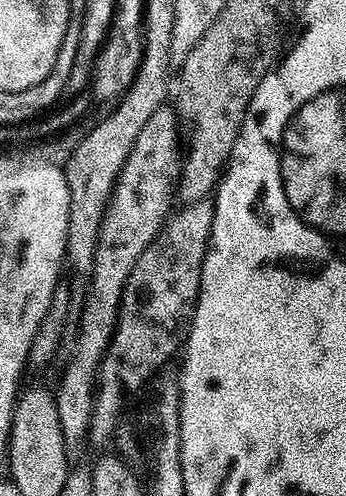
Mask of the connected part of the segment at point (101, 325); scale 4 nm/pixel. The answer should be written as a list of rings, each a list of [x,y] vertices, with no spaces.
[[[159,111],[152,115],[152,119],[143,127],[140,131],[140,135],[136,139],[136,143],[132,147],[132,151],[128,155],[128,159],[122,164],[122,169],[118,173],[118,179],[114,183],[114,191],[110,195],[110,203],[105,217],[102,219],[102,228],[98,231],[98,248],[94,251],[94,267],[92,270],[92,278],[89,280],[88,289],[89,293],[86,297],[86,303],[82,313],[82,321],[79,323],[79,335],[78,342],[75,345],[74,352],[69,358],[70,363],[66,367],[66,371],[62,375],[62,382],[59,383],[58,389],[54,393],[54,398],[56,399],[56,411],[60,411],[60,431],[64,431],[64,439],[66,440],[67,446],[74,447],[87,440],[87,434],[90,432],[90,424],[92,423],[92,407],[94,406],[96,400],[96,382],[100,377],[100,370],[102,367],[102,359],[106,356],[106,350],[110,347],[110,341],[114,337],[114,331],[118,327],[118,314],[122,308],[122,295],[126,291],[126,284],[128,279],[132,275],[132,271],[136,267],[136,263],[140,259],[140,255],[143,251],[147,249],[150,245],[153,245],[158,234],[162,232],[168,218],[171,216],[172,210],[170,210],[170,200],[173,199],[174,193],[176,197],[176,186],[180,181],[180,174],[182,172],[182,162],[184,160],[183,150],[180,148],[180,141],[178,145],[178,125],[179,122],[176,120],[175,114],[173,112],[166,113],[167,111]]]

